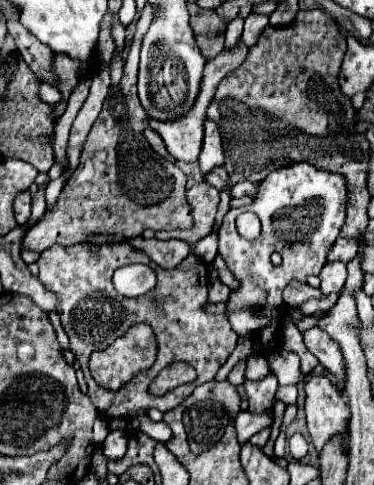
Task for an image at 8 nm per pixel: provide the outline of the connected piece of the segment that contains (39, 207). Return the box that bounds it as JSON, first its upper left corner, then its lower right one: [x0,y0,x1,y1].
[28,190,46,226]

